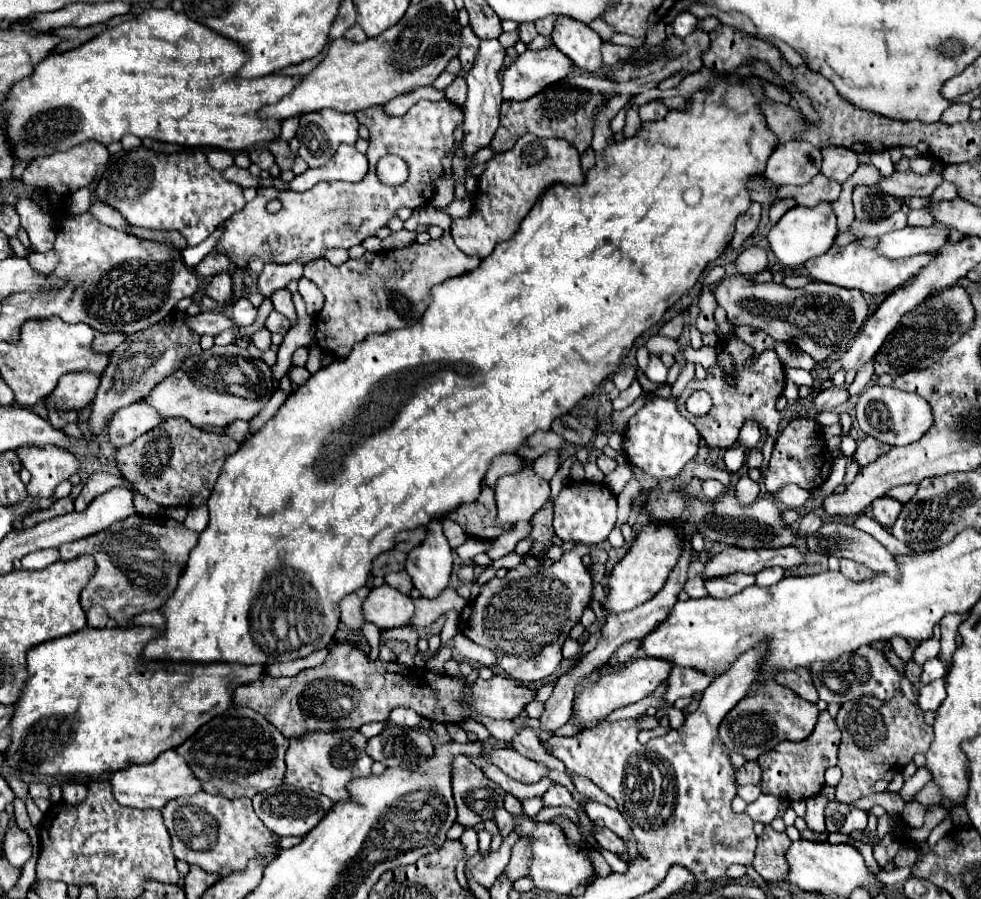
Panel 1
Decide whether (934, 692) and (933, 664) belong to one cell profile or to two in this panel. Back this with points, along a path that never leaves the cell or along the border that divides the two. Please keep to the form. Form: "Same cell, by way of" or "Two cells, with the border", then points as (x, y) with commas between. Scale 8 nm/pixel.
Two cells, with the border (920, 686), (928, 685), (928, 683), (931, 683), (932, 681), (934, 681), (934, 679), (937, 678), (944, 678)

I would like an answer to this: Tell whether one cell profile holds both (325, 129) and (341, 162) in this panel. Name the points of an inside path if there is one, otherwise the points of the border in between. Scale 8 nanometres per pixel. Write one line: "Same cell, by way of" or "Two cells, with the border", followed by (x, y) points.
Two cells, with the border (310, 168), (315, 169), (316, 167), (326, 165), (336, 154), (337, 148), (340, 145), (355, 146)

